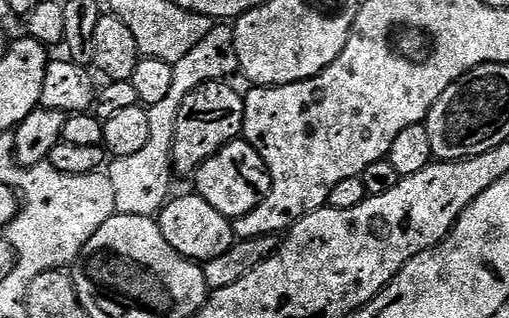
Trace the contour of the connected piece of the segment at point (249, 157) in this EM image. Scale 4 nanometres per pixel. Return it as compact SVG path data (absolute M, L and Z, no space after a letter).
M245 138L234 140L212 154L212 158L208 158L208 162L201 164L198 171L193 173L192 180L193 191L202 196L208 206L213 206L220 210L220 214L230 217L231 221L256 210L272 190L272 178L264 158L260 158L260 154Z

